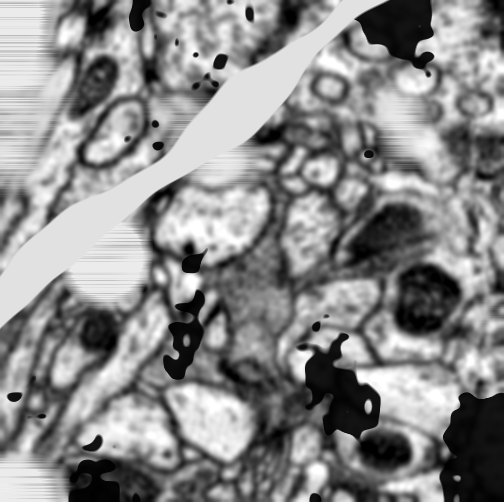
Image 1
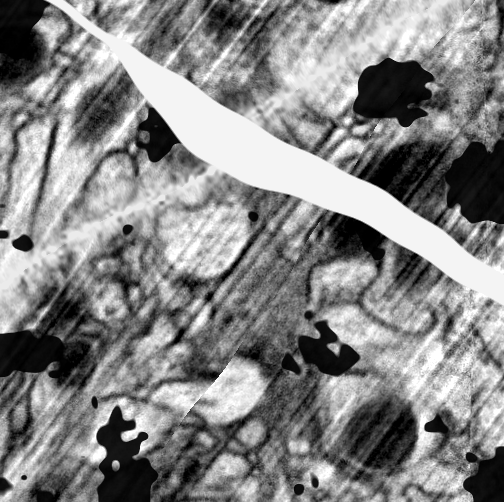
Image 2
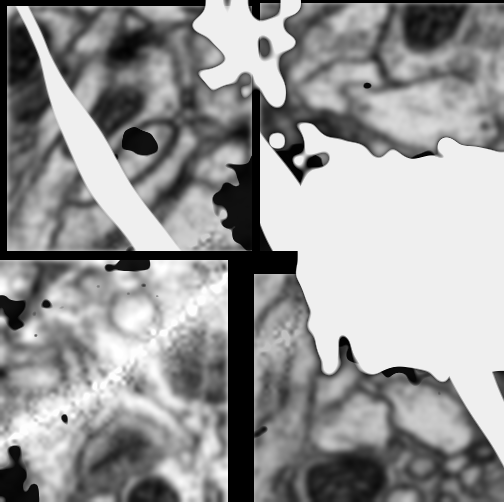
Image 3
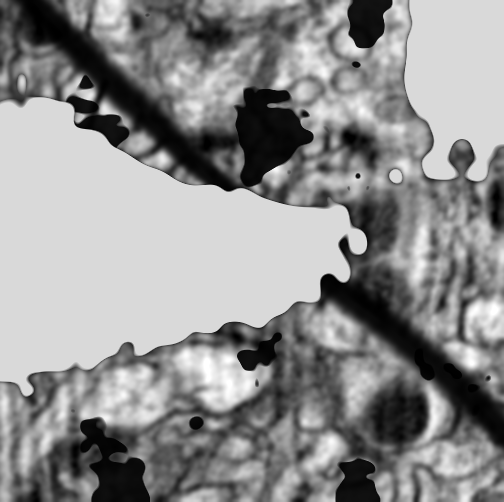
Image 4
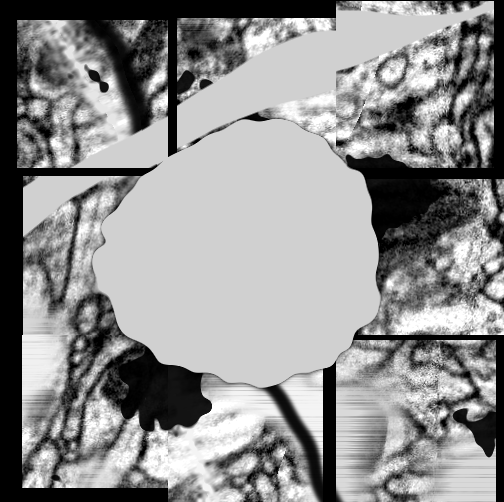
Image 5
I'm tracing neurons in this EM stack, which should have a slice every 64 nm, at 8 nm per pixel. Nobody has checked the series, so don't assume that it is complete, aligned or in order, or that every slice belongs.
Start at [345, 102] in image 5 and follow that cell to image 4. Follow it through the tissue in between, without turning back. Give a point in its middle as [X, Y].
[348, 79]

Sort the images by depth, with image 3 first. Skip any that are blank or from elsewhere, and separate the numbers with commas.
3, 1, 4, 2, 5

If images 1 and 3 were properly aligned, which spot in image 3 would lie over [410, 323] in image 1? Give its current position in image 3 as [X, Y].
[422, 33]

